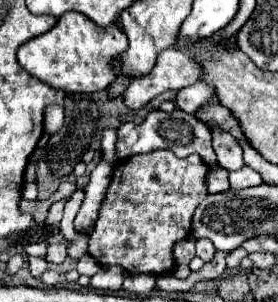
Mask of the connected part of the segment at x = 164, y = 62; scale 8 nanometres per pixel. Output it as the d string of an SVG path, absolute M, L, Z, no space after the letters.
M169 47L157 55L157 63L149 75L133 77L123 91L123 101L129 109L141 109L153 97L165 91L179 91L199 81L201 67L193 57Z

